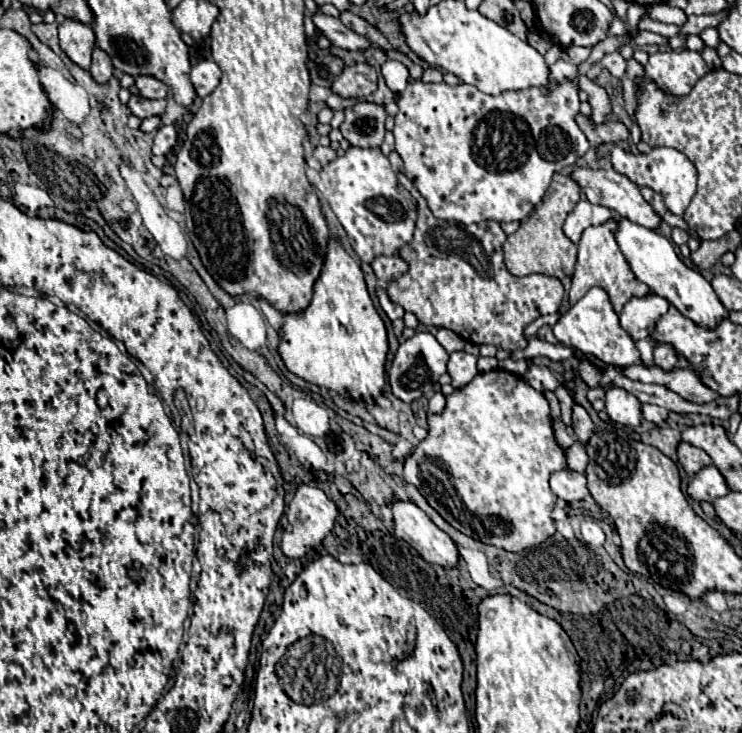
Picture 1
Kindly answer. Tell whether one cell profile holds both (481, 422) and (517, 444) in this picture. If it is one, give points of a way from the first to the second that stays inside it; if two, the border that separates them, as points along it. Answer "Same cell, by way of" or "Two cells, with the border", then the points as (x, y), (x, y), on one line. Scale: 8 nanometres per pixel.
Same cell, by way of (509, 438)

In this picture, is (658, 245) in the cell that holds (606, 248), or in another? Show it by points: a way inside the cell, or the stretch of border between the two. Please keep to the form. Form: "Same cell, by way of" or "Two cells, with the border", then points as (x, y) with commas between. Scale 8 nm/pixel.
Two cells, with the border (615, 219), (617, 220), (615, 241), (623, 257), (629, 263), (634, 276), (639, 281), (642, 281), (642, 284), (648, 285), (650, 292)

